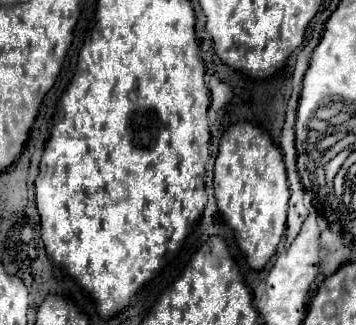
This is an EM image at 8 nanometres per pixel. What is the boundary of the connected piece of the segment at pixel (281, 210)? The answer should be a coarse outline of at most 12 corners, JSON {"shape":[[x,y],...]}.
{"shape":[[231,126],[215,200],[251,270],[285,232],[289,184],[267,132]]}

